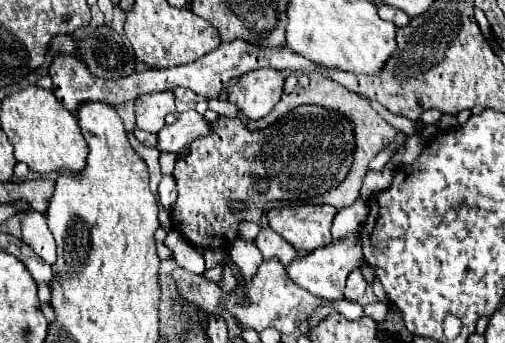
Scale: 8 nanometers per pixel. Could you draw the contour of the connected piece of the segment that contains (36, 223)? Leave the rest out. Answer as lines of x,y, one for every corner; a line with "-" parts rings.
26,210
24,224
22,226
22,240
48,264
54,264
56,260
56,244
54,236
48,228
48,220
44,214
36,210

